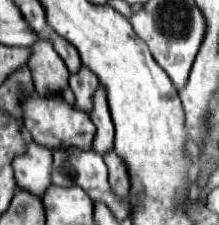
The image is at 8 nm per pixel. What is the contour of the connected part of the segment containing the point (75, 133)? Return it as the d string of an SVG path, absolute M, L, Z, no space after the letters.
M25 95L23 97L23 123L31 133L33 141L47 147L47 149L67 149L79 147L83 151L91 149L95 137L95 125L91 123L89 115L73 109L63 97L37 97Z

